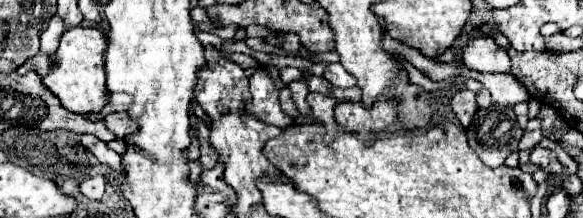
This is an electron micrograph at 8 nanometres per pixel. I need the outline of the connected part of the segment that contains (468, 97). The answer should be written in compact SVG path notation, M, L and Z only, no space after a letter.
M459 91L455 93L455 97L451 99L451 109L455 111L457 119L461 121L461 125L467 129L475 111L477 111L477 99L475 99L475 93L473 91Z

